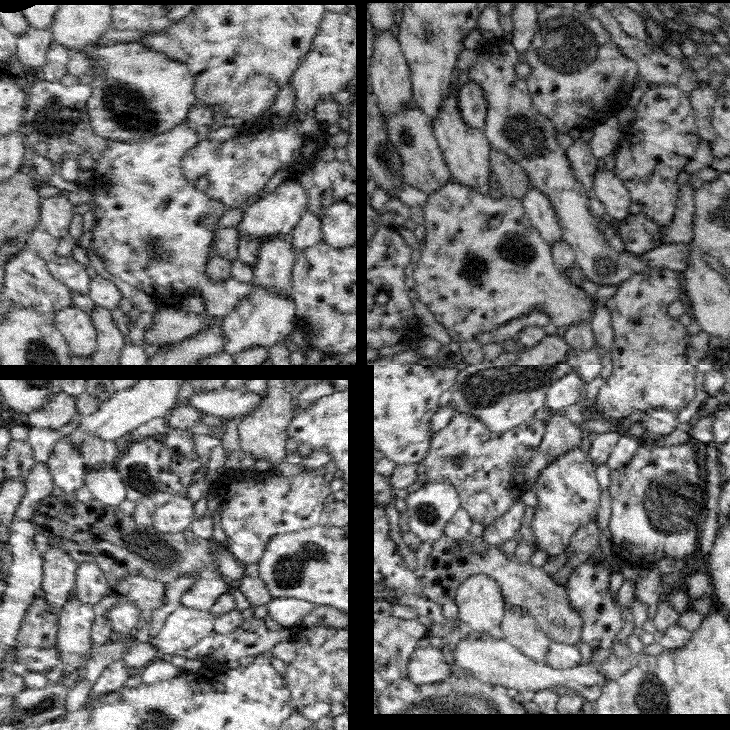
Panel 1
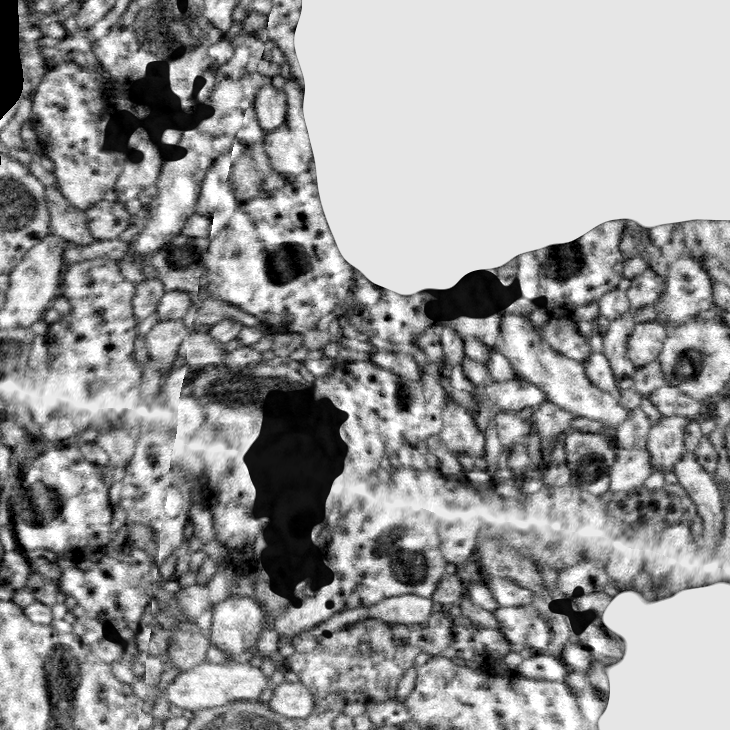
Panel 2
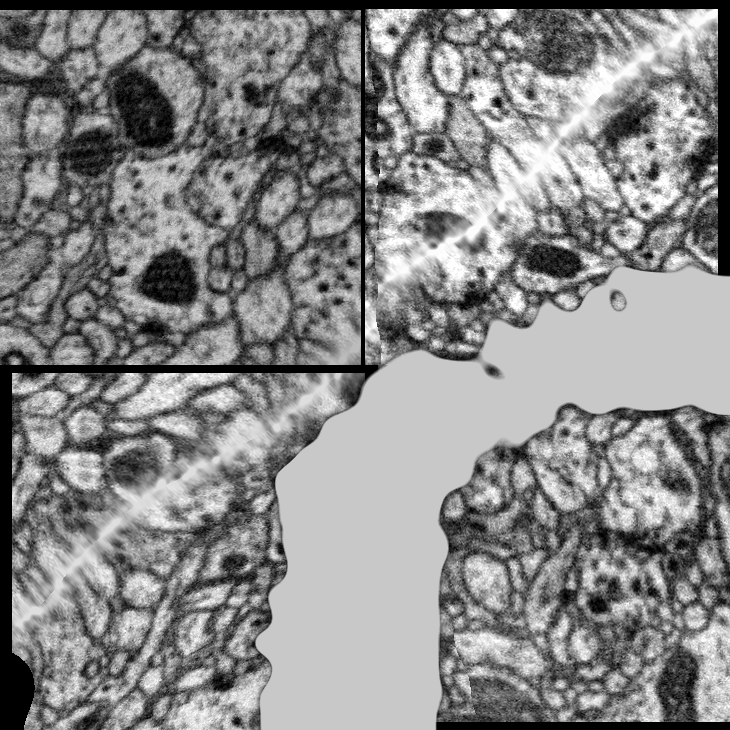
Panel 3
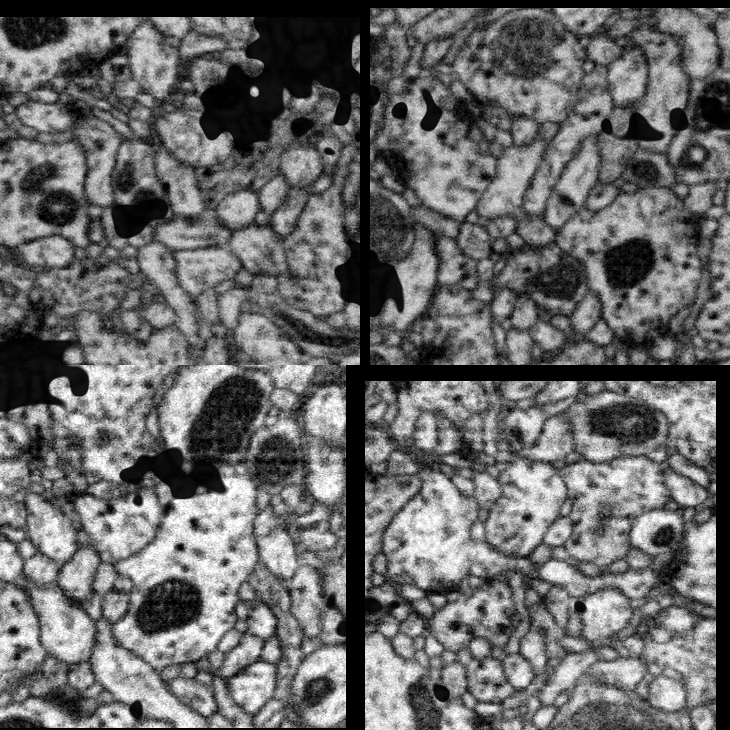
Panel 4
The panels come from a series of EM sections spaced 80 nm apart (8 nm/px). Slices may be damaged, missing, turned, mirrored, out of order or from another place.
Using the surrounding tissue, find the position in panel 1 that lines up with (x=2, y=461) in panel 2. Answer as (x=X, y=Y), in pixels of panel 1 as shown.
(x=708, y=454)

